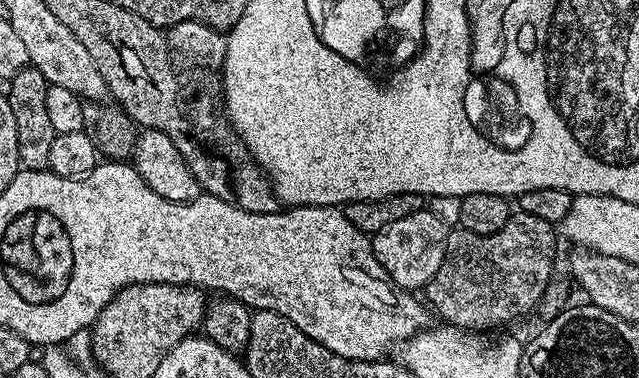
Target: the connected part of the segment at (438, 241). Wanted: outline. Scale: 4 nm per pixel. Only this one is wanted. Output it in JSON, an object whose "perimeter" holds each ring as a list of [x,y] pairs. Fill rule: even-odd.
{"perimeter":[[[423,208],[414,215],[406,215],[406,219],[390,223],[390,227],[386,227],[371,238],[372,253],[389,279],[400,289],[423,290],[428,280],[438,271],[444,258],[444,245],[448,241],[449,226],[444,226],[444,221],[438,214],[428,212],[427,208]]]}

